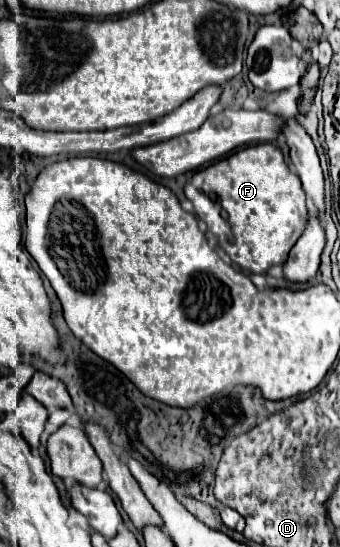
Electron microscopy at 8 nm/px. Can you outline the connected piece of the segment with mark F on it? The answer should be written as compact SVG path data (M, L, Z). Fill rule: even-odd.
M274 144L242 148L198 170L186 182L184 194L232 262L252 274L264 274L270 266L282 264L308 222L300 178L290 172Z

